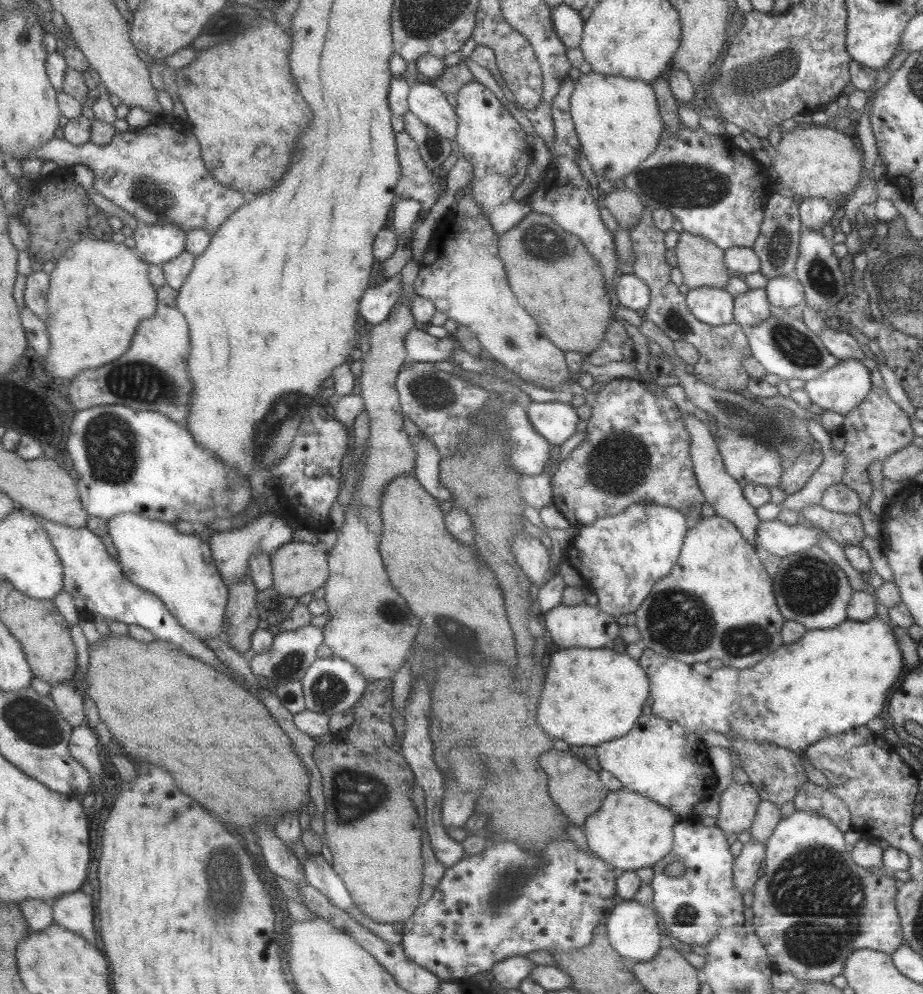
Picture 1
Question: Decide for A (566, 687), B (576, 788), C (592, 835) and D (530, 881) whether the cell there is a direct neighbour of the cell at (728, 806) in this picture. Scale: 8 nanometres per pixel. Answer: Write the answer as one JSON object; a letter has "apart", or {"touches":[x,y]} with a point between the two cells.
{"A":"apart","B":"apart","C":"apart","D":"apart"}

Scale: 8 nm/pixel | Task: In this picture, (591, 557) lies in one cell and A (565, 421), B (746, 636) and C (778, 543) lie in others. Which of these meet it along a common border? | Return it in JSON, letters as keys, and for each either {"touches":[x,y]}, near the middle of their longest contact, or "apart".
{"A":"apart","B":{"touches":[663,575]},"C":"apart"}

